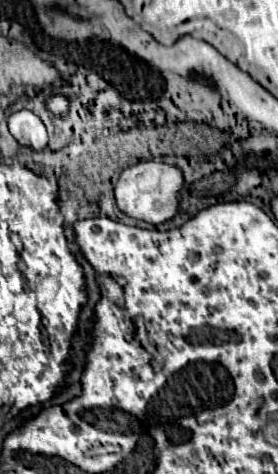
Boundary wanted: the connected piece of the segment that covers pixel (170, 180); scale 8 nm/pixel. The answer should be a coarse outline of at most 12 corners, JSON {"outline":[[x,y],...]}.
{"outline":[[141,161],[115,185],[125,215],[161,225],[179,213],[181,167]]}

